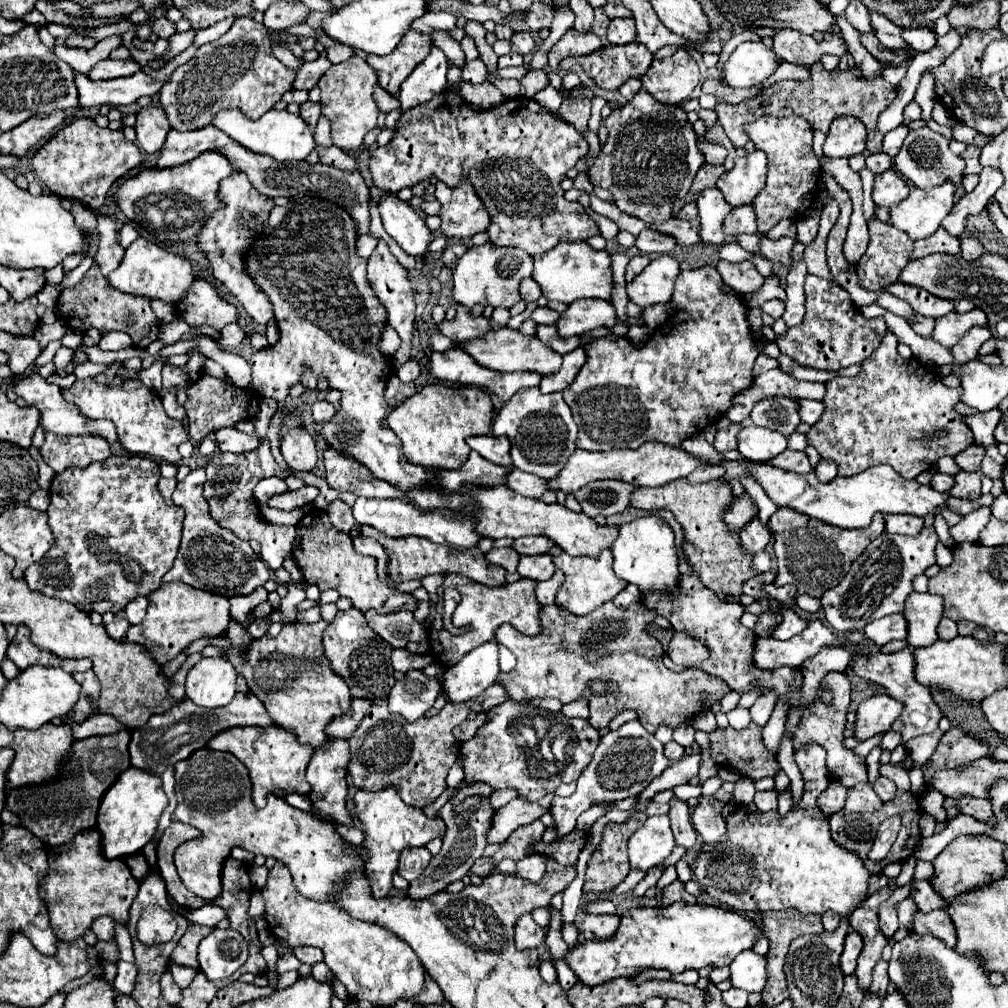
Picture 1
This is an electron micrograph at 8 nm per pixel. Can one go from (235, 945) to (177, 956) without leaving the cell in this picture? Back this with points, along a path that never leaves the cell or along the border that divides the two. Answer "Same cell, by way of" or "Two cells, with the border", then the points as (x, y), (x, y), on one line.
Two cells, with the border (200, 971), (198, 947), (201, 940), (213, 932), (214, 927)

